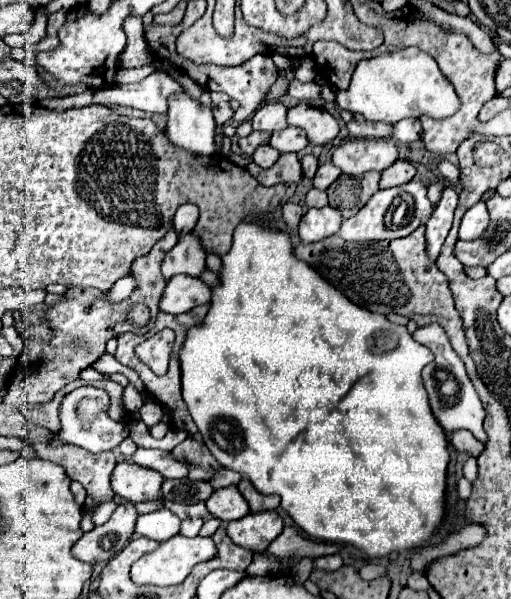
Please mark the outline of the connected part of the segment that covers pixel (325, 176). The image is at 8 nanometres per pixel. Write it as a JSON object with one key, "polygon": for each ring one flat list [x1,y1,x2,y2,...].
{"polygon":[[326,162,326,164,320,164,316,176,314,176,314,186,318,190,326,190,338,176,342,174,340,168,336,168,332,162]]}

